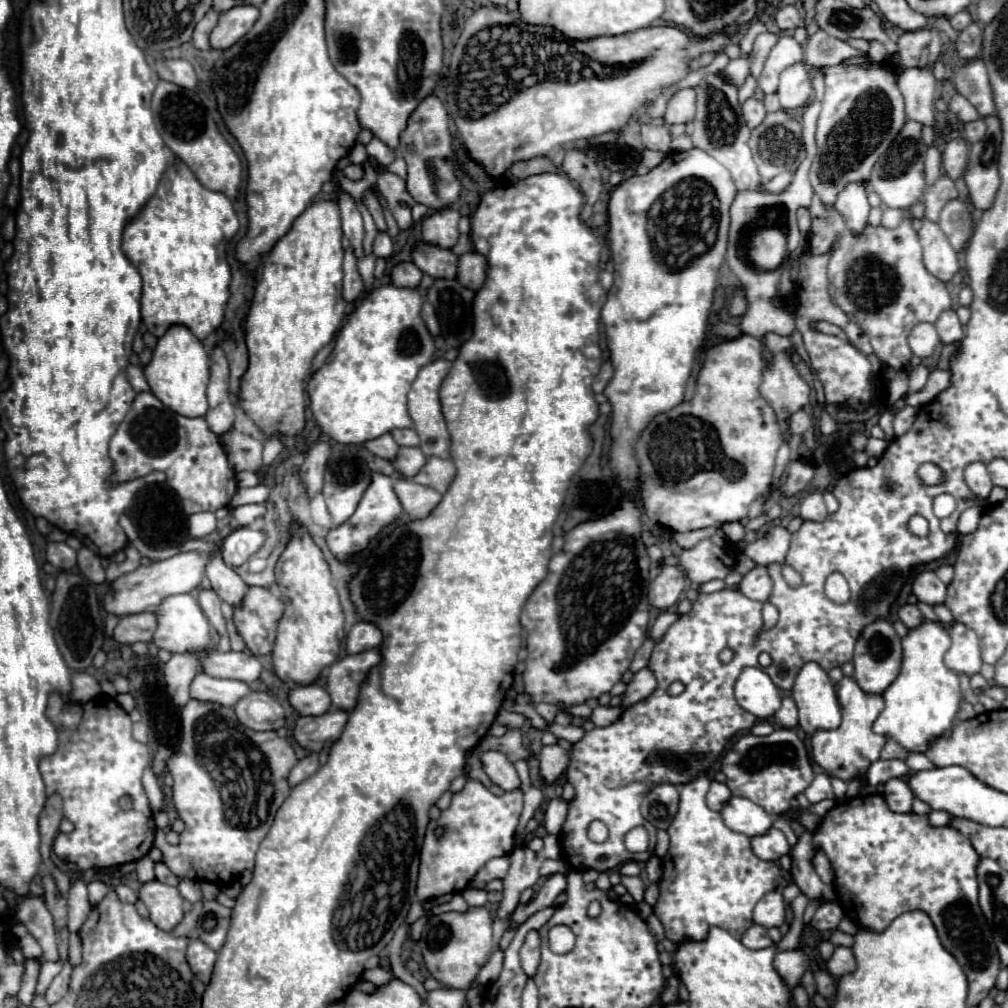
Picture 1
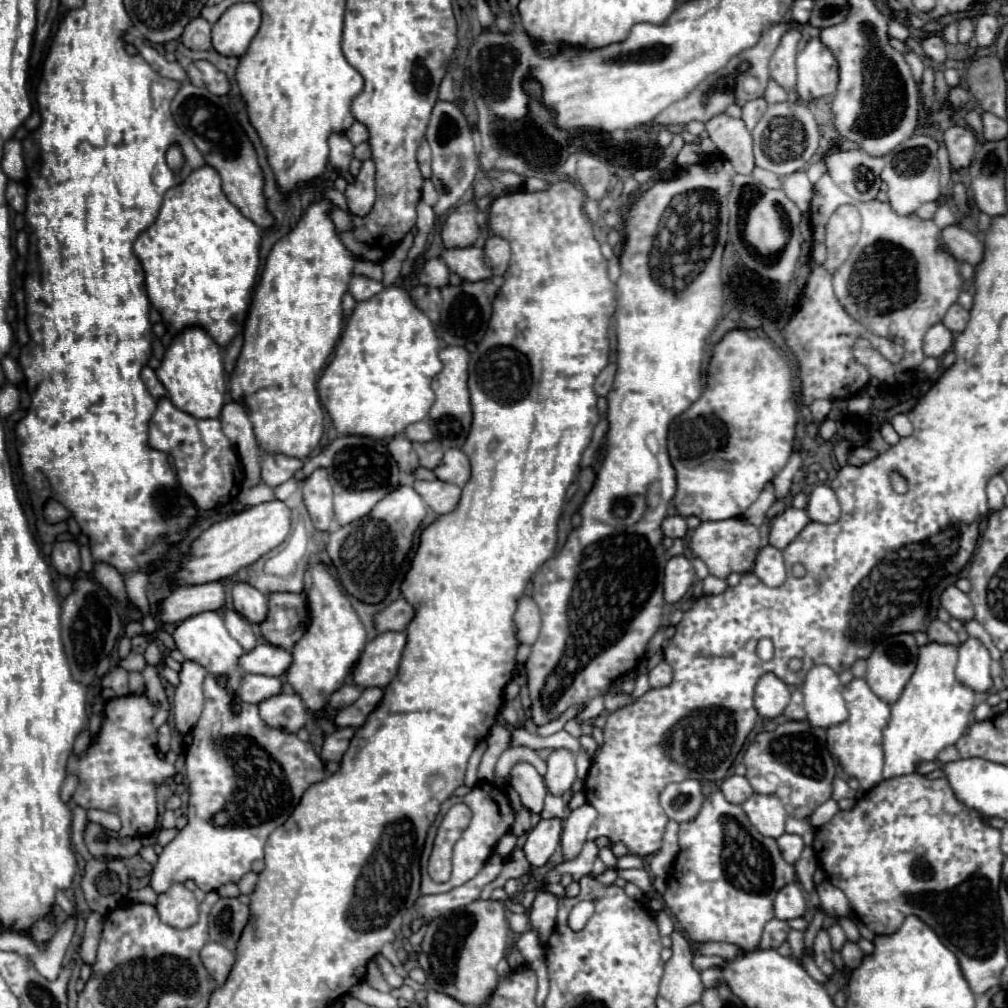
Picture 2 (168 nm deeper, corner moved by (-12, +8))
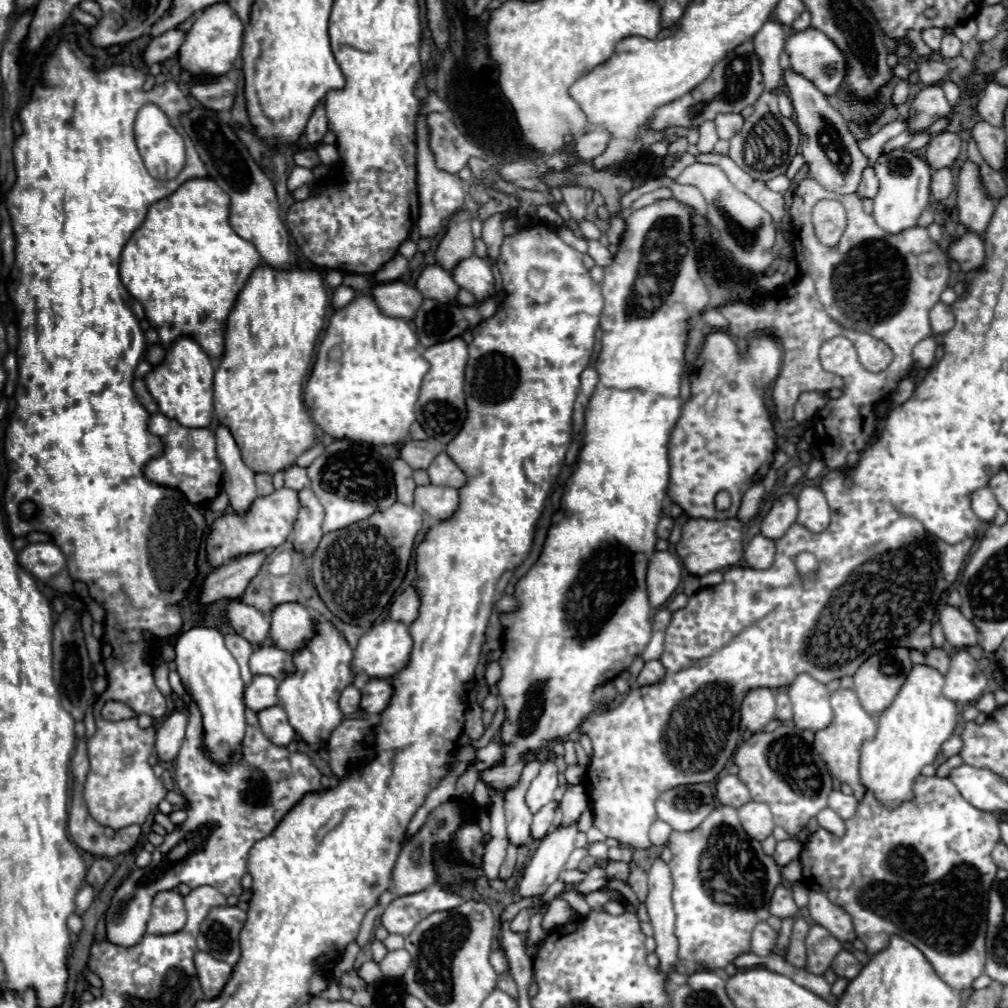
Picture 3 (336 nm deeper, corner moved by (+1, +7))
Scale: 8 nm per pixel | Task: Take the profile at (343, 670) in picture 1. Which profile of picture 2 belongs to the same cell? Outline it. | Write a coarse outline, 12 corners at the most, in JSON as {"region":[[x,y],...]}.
{"region":[[405,632],[367,642],[353,666],[361,688],[385,688],[397,674]]}

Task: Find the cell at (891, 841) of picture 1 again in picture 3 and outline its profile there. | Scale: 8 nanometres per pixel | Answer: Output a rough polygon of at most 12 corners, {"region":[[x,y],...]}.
{"region":[[948,777],[810,835],[808,889],[872,957],[984,973],[1000,819]]}

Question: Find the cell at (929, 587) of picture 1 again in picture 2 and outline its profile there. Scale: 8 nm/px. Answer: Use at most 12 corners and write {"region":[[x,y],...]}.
{"region":[[957,586],[939,596],[941,606],[957,620],[973,618],[969,596]]}

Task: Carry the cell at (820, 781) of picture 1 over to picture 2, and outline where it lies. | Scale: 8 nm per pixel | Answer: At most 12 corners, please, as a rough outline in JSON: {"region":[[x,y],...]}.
{"region":[[835,778],[831,788],[833,800],[853,798],[855,792],[843,778]]}

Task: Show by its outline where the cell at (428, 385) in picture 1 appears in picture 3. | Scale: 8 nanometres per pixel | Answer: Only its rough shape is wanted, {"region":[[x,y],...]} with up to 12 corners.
{"region":[[462,337],[424,349],[416,419],[450,443],[466,419]]}

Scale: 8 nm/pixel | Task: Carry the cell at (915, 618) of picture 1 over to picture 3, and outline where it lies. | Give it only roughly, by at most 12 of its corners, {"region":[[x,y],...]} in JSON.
{"region":[[942,649],[926,655],[926,665],[944,675],[950,667],[950,657]]}

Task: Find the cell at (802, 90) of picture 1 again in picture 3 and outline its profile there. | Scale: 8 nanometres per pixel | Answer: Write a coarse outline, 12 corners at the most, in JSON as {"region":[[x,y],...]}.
{"region":[[808,27],[786,39],[794,71],[836,95],[846,57],[822,31]]}

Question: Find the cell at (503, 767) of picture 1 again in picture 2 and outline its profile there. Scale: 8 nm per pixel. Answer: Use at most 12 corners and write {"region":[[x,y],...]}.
{"region":[[527,764],[511,768],[509,782],[531,814],[543,808],[545,786]]}

